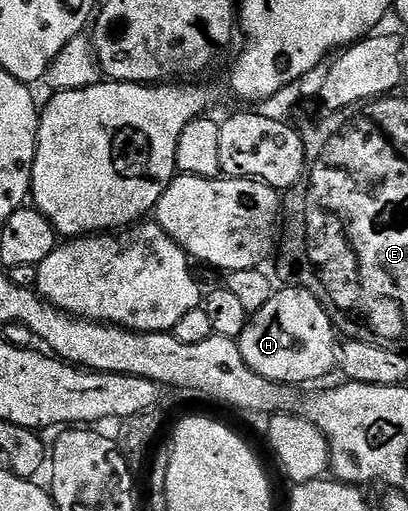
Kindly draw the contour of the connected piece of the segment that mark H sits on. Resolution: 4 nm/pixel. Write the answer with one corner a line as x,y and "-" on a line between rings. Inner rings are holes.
280,287
248,319
245,330
238,338
239,349
245,362
258,376
264,376
278,384
303,386
306,380
319,380
337,368
340,349
335,348
337,329
321,301
304,288
-
297,336
297,350
289,350

